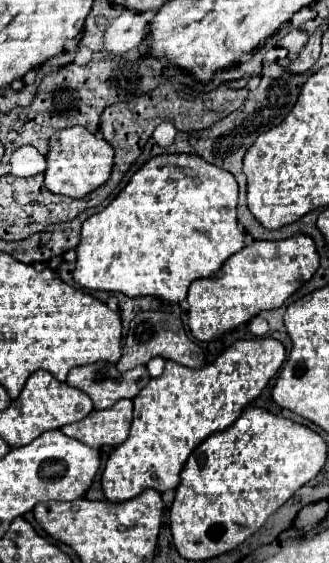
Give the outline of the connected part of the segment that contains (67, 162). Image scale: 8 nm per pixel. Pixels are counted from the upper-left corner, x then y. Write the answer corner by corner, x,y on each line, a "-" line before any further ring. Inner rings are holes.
72,126
54,132
46,160
48,160
48,168
44,172
46,188
52,194
84,198
86,194
94,192
110,178
114,166
114,148
106,140
90,134
84,126

